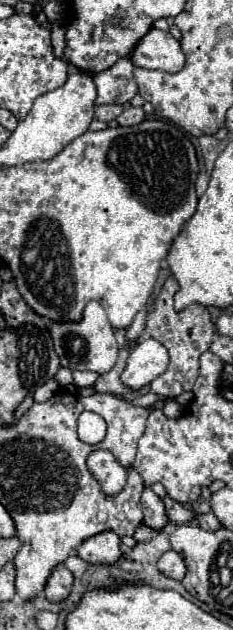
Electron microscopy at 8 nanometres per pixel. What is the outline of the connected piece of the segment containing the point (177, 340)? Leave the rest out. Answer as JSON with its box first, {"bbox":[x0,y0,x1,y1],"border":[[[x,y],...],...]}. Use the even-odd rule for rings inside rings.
{"bbox":[144,276,214,396],"border":[[[168,276],[160,294],[152,300],[152,310],[146,316],[146,328],[144,328],[144,332],[150,334],[154,340],[162,342],[162,346],[166,346],[166,350],[170,354],[168,370],[158,380],[154,380],[154,384],[150,384],[152,392],[156,392],[160,396],[178,396],[178,394],[192,390],[192,386],[198,378],[200,356],[204,350],[210,348],[212,338],[214,338],[214,324],[210,320],[210,310],[194,304],[182,312],[176,312],[172,306],[172,298],[174,298],[176,290],[178,290],[176,280],[172,276]]]}

